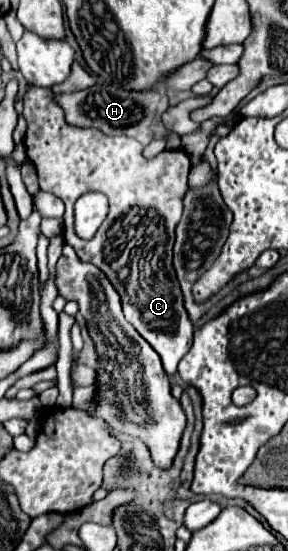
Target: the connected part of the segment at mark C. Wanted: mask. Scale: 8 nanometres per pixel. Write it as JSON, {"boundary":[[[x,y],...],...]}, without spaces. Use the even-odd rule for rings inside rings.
{"boundary":[[[29,87],[29,91],[23,97],[23,117],[27,121],[27,133],[25,133],[27,157],[37,169],[39,187],[41,191],[57,195],[65,203],[65,215],[63,215],[65,243],[75,249],[81,261],[97,265],[107,275],[107,279],[121,297],[125,319],[159,353],[167,375],[173,377],[179,361],[189,351],[193,341],[193,323],[189,321],[187,311],[183,307],[183,295],[175,277],[175,269],[171,265],[175,227],[183,213],[183,197],[187,191],[187,175],[191,169],[189,157],[181,149],[177,149],[177,151],[161,151],[157,157],[145,159],[141,155],[139,141],[131,137],[107,137],[95,129],[71,127],[65,123],[63,109],[53,101],[51,89]],[[89,191],[99,191],[109,197],[109,215],[99,227],[97,235],[91,241],[83,241],[73,231],[73,205],[83,193]]]}

